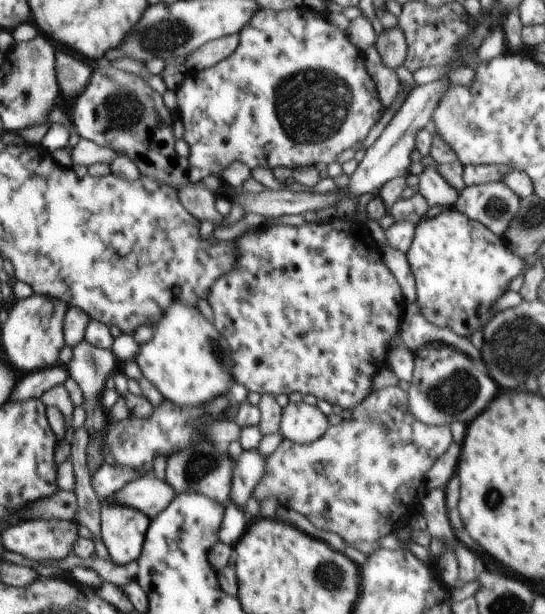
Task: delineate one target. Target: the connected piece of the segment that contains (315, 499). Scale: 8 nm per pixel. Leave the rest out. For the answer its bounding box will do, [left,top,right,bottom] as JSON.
[256,385,455,555]

